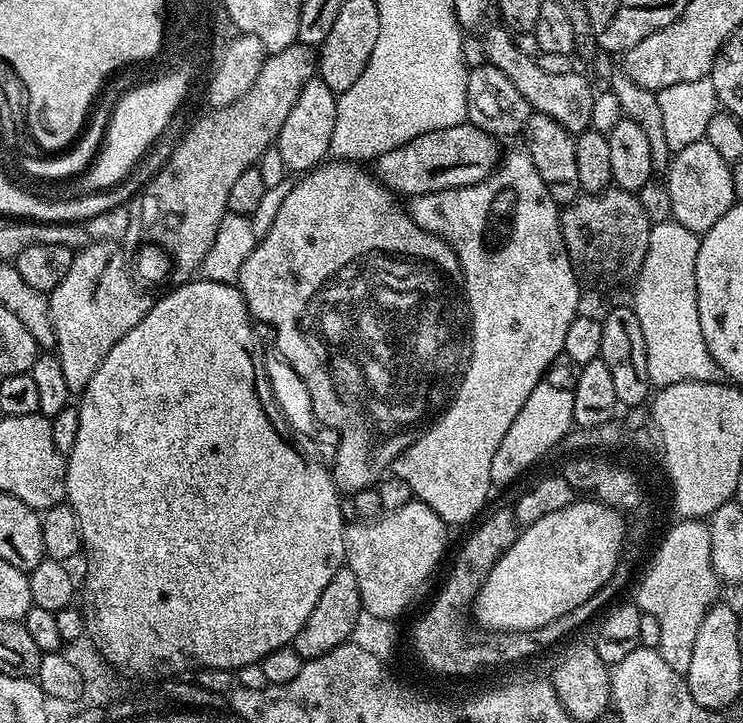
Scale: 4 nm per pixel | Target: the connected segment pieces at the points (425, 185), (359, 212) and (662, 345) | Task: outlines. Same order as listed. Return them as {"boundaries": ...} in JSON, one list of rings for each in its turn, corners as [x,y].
{"boundaries":[[[[470,123],[422,134],[388,153],[377,155],[374,172],[393,193],[415,198],[425,192],[465,188],[487,180],[502,160],[501,141]]],[[[329,159],[327,162],[315,167],[311,172],[301,175],[300,181],[295,181],[292,184],[290,194],[286,194],[286,202],[282,202],[281,209],[278,210],[277,217],[274,218],[274,226],[270,226],[270,234],[266,234],[266,238],[256,241],[256,248],[250,254],[250,258],[246,258],[246,266],[242,266],[240,271],[240,279],[238,281],[238,287],[242,298],[246,302],[248,307],[248,315],[252,317],[253,321],[259,322],[260,320],[264,324],[269,324],[273,329],[278,326],[286,326],[292,328],[295,326],[297,317],[300,315],[300,311],[304,309],[304,304],[307,301],[308,296],[311,296],[313,290],[318,286],[322,286],[326,282],[326,278],[329,271],[335,271],[339,268],[340,264],[344,264],[348,257],[355,256],[359,252],[364,252],[369,248],[393,248],[403,250],[415,250],[416,255],[426,256],[428,259],[436,260],[437,263],[441,263],[443,267],[447,267],[447,270],[453,272],[453,275],[461,275],[460,260],[456,257],[456,252],[453,250],[452,245],[447,240],[441,238],[439,235],[431,236],[431,231],[420,228],[415,222],[412,221],[411,215],[407,211],[404,212],[396,205],[397,197],[393,195],[391,191],[371,171],[368,172],[367,167],[361,166],[359,163],[353,162],[350,159]]],[[[674,219],[653,223],[648,229],[648,249],[646,258],[640,267],[640,273],[634,277],[636,289],[632,292],[630,306],[638,314],[638,323],[642,326],[642,338],[646,338],[646,370],[648,383],[657,389],[670,386],[677,378],[689,380],[719,381],[722,373],[718,362],[710,354],[702,338],[702,326],[698,318],[698,290],[696,289],[696,263],[701,237],[686,230]]]]}

